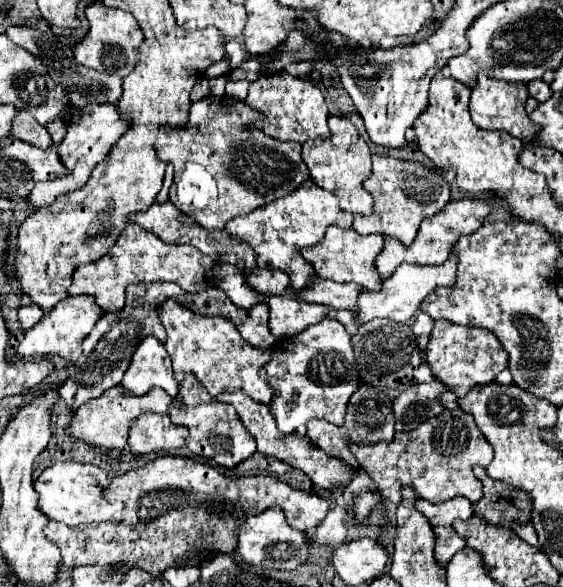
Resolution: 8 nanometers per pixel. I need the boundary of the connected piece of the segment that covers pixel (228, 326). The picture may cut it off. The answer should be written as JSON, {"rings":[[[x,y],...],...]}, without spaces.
{"rings":[[[172,297],[160,305],[160,321],[167,333],[164,346],[171,358],[176,379],[182,379],[184,373],[192,371],[212,397],[224,391],[240,389],[253,401],[270,403],[272,391],[266,385],[262,369],[264,363],[270,361],[270,349],[254,349],[240,337],[232,321],[224,317],[198,315],[188,307],[172,301]]]}

